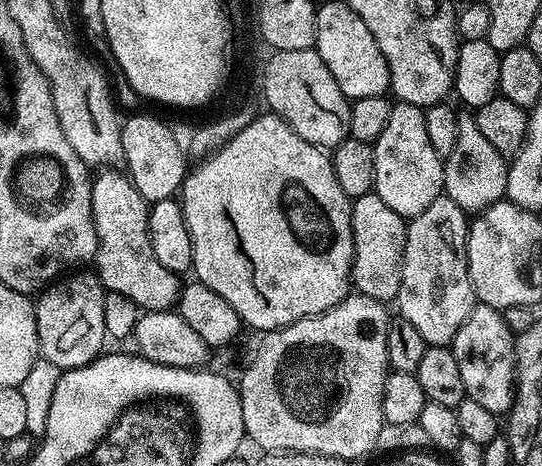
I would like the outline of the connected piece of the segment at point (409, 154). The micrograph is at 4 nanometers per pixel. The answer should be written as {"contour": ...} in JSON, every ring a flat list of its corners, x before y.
{"contour":[[396,101,389,112,389,124,385,124,385,132,377,136,373,143,373,172,375,188,373,193,381,196,393,212,397,212,404,220,415,218,433,200,443,194,444,159,433,152,433,144,425,129,424,107,414,106,408,102]]}

